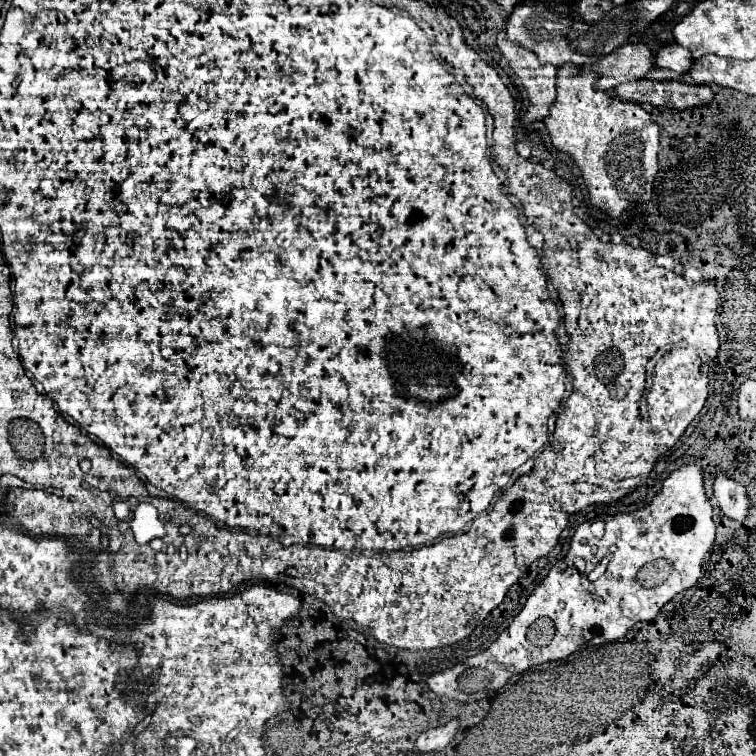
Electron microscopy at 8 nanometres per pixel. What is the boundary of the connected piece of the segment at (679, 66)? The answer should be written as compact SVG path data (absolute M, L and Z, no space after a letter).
M671 43L671 45L665 45L657 51L655 55L655 65L661 67L661 69L671 69L675 73L687 73L691 69L691 63L693 63L693 57L691 53L677 45L677 43Z

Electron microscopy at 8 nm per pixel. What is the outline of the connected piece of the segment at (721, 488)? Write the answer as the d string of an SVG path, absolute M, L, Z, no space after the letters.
M715 475L713 481L713 495L719 503L723 515L731 519L745 519L751 501L747 499L747 489L741 483L735 483L727 475Z

